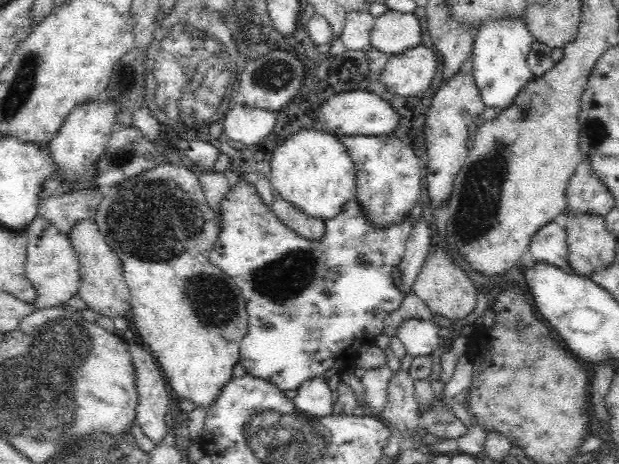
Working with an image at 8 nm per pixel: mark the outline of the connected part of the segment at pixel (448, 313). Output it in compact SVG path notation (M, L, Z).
M443 252L427 254L427 260L423 262L423 268L419 270L413 290L417 298L421 298L425 302L425 306L447 325L467 318L475 310L477 304L477 290L467 280L467 276L451 262L451 258Z

